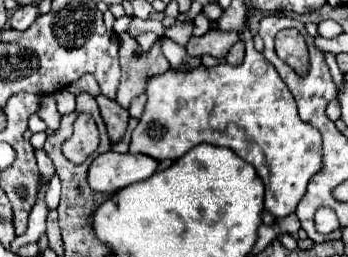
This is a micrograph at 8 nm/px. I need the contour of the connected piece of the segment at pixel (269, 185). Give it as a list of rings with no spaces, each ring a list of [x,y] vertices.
[[[251,39],[247,45],[245,61],[241,65],[233,67],[227,63],[219,63],[217,67],[211,67],[211,69],[199,65],[187,73],[169,69],[163,75],[157,75],[153,81],[149,81],[145,91],[149,99],[139,119],[139,125],[133,131],[131,147],[129,147],[131,153],[143,153],[157,161],[163,161],[163,159],[177,161],[199,143],[229,147],[241,159],[245,159],[257,169],[257,175],[265,183],[265,209],[271,211],[277,219],[295,213],[301,197],[307,191],[309,179],[315,173],[319,173],[323,167],[319,129],[299,119],[297,103],[291,91],[287,91],[275,67],[263,57],[263,53],[257,53],[253,49]]]

